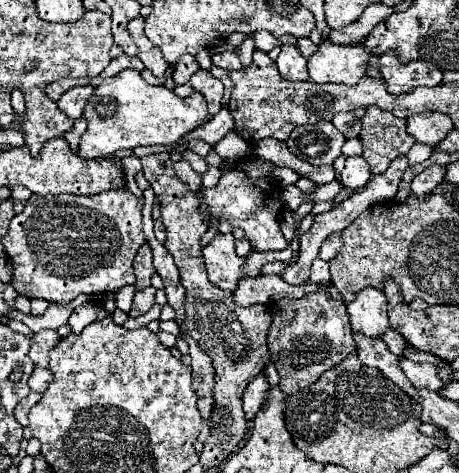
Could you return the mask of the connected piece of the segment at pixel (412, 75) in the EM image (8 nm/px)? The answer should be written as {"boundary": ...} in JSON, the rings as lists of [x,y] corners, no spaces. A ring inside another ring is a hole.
{"boundary":[[[397,52],[381,54],[379,70],[391,94],[405,94],[417,86],[437,86],[443,80],[443,72],[437,66],[425,60],[401,64],[401,60],[397,60]]]}

